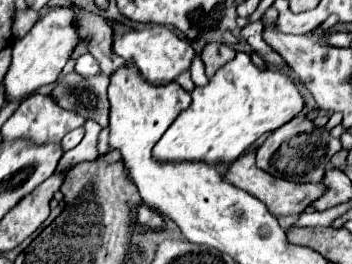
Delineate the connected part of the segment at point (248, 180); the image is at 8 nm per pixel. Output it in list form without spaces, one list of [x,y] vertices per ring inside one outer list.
[[[257,149],[246,153],[246,156],[240,156],[226,172],[224,180],[228,180],[230,184],[234,184],[236,188],[246,190],[248,194],[256,196],[258,200],[262,200],[268,210],[274,216],[290,216],[290,214],[300,214],[306,210],[306,206],[310,206],[314,200],[318,200],[324,192],[326,192],[326,184],[324,182],[288,182],[288,180],[278,180],[272,174],[256,168],[255,157]]]

